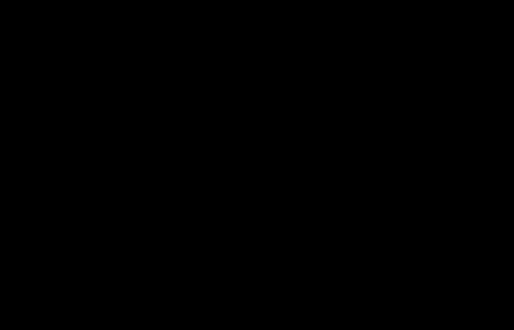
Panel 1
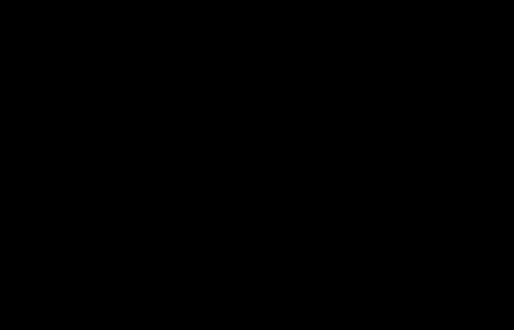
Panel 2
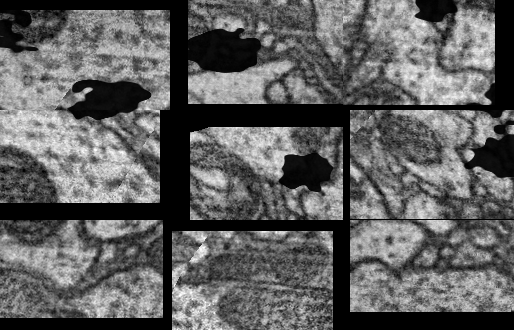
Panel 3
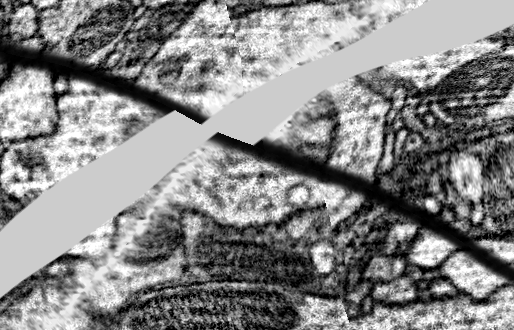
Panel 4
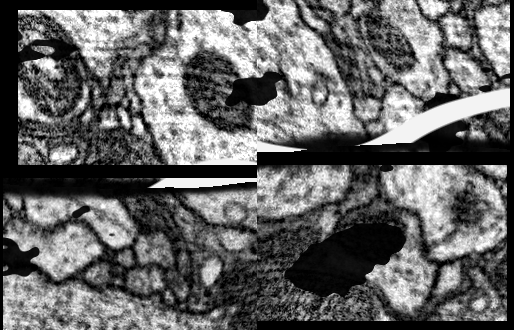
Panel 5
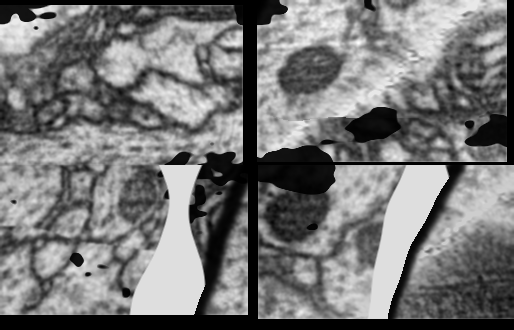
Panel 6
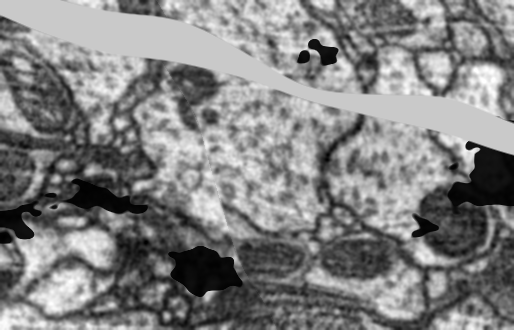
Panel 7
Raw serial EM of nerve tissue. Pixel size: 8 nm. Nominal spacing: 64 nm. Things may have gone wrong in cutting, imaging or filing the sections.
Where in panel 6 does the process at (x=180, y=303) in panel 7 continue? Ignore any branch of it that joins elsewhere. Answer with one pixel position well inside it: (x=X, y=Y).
(x=50, y=109)

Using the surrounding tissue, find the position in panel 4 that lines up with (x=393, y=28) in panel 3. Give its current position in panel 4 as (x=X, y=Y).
(x=108, y=98)

